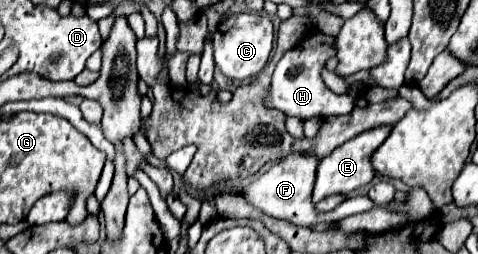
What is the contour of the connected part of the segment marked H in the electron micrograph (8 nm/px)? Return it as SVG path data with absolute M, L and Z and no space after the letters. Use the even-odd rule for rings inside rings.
M310 31L308 37L294 49L290 49L276 65L276 71L272 75L272 85L268 91L268 97L264 99L266 107L282 111L286 117L298 117L298 119L312 119L312 117L336 117L336 115L348 115L354 109L354 97L358 91L362 91L362 83L354 85L354 91L348 95L336 95L332 93L322 77L320 69L326 65L330 57L334 57L336 45L334 37L326 37L320 31Z

